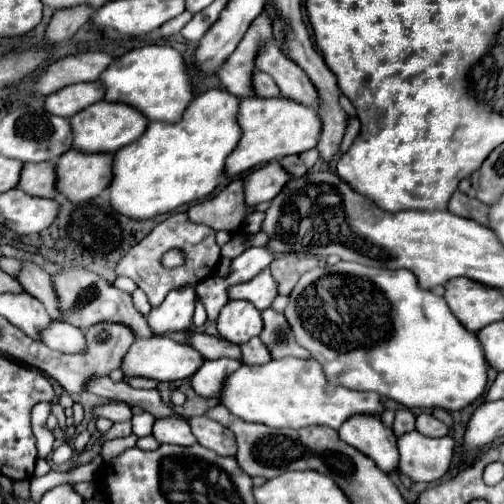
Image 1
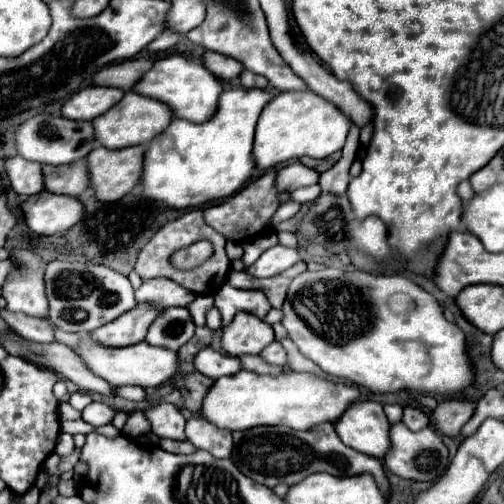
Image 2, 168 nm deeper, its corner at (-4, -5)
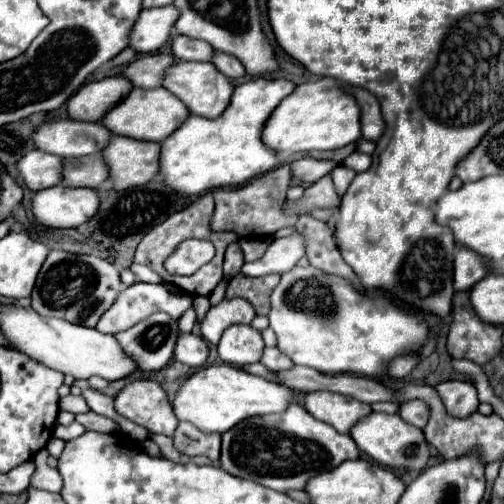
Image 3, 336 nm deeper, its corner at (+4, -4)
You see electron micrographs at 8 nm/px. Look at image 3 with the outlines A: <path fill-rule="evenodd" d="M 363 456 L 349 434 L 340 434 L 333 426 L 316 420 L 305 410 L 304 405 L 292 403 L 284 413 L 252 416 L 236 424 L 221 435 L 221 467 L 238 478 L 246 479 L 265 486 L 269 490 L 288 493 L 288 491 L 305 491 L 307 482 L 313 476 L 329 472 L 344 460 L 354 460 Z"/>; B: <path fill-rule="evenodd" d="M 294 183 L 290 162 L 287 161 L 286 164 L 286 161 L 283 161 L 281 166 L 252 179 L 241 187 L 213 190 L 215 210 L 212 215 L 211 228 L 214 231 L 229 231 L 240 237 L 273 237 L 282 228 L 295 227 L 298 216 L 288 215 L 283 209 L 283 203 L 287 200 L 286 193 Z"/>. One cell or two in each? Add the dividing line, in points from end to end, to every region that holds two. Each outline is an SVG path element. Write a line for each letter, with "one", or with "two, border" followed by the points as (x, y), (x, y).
A: one
B: one

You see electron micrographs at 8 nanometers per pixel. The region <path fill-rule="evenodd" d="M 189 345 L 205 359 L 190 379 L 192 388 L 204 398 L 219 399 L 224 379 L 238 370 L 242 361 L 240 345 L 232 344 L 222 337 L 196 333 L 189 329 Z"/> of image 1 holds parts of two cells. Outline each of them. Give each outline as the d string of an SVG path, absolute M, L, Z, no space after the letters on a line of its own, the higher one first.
M189 329L189 345L202 354L206 360L216 360L218 358L232 358L242 361L242 351L240 345L232 344L222 337L209 336L205 333L196 333Z
M218 358L216 360L204 360L190 379L192 388L204 398L213 397L219 399L220 389L224 379L240 368L241 361L232 358Z

